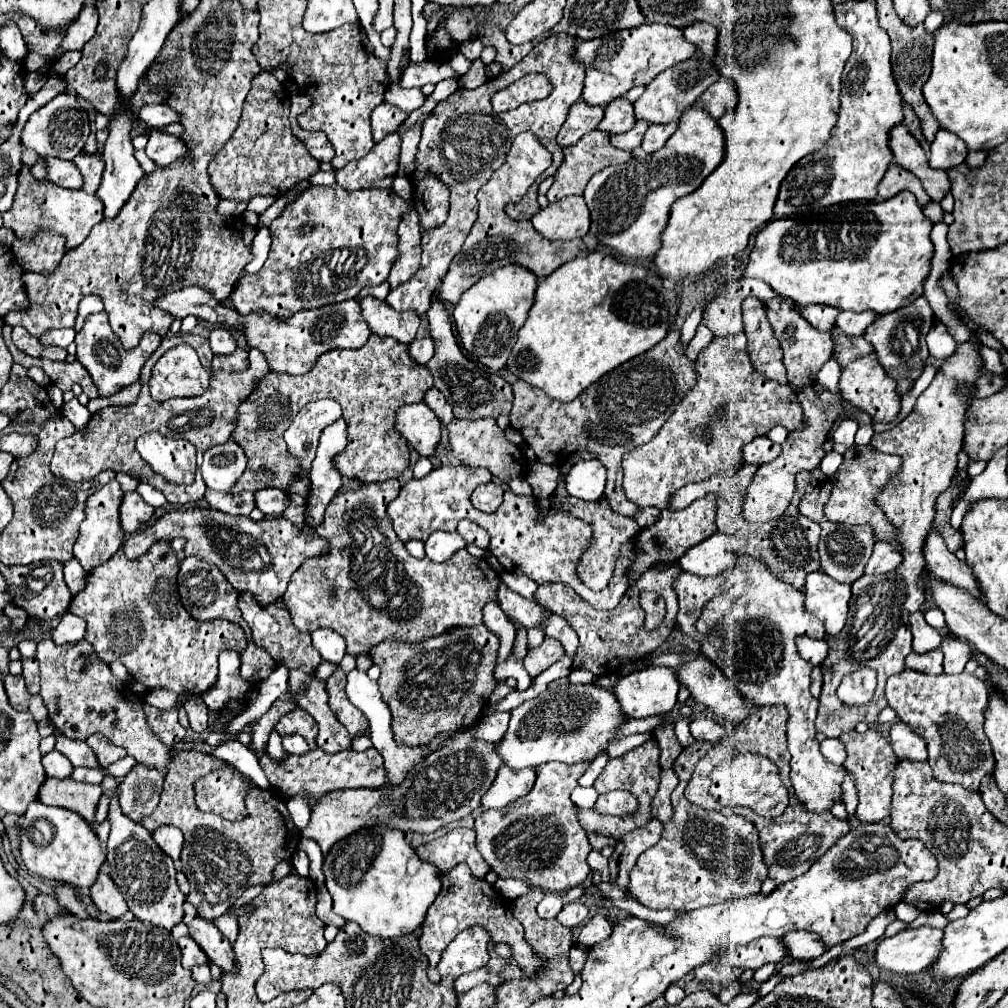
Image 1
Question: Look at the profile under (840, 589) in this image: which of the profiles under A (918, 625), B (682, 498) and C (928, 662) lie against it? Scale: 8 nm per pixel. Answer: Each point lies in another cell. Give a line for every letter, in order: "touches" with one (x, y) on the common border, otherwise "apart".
A: apart
B: touches (807, 575)
C: apart

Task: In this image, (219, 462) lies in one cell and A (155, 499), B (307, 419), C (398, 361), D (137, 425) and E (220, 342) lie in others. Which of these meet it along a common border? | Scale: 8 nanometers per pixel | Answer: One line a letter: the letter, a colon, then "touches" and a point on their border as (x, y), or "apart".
A: apart
B: apart
C: touches (246, 462)
D: touches (215, 445)
E: apart

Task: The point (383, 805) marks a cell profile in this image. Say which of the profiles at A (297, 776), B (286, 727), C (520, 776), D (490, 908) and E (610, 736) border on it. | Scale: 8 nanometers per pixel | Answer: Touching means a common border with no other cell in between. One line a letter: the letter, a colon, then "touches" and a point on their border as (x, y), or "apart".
A: touches (347, 789)
B: apart
C: touches (490, 787)
D: apart
E: touches (498, 753)

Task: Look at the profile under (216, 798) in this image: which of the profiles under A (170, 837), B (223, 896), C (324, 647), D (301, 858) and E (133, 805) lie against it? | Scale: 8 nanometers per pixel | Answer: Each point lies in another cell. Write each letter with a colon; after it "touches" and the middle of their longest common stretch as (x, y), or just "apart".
A: apart
B: touches (214, 812)
C: apart
D: apart
E: apart

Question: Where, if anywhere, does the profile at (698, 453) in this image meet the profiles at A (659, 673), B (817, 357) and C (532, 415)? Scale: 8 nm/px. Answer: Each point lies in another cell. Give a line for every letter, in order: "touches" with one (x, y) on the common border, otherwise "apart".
A: apart
B: touches (792, 386)
C: touches (651, 438)

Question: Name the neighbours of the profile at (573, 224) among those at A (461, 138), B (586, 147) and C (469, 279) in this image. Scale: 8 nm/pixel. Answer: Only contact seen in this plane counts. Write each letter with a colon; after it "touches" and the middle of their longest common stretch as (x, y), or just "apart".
A: touches (534, 213)
B: touches (565, 196)
C: touches (548, 238)

